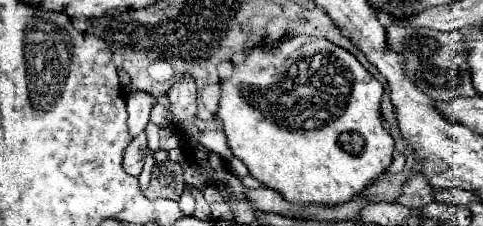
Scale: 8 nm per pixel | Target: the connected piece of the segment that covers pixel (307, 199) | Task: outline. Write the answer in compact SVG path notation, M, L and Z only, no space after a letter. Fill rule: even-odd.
M294 36L288 40L276 40L276 44L258 44L248 48L244 62L234 64L234 74L228 80L220 82L222 86L222 98L220 98L220 108L216 112L216 118L224 126L224 134L228 138L228 146L236 158L240 158L250 174L260 180L264 186L278 190L286 200L294 204L342 204L350 200L352 196L360 194L374 178L378 178L392 162L392 152L394 152L394 140L392 136L384 130L382 126L382 116L380 116L380 98L384 94L382 84L344 48L336 46L334 42L326 38L316 38L316 36Z

